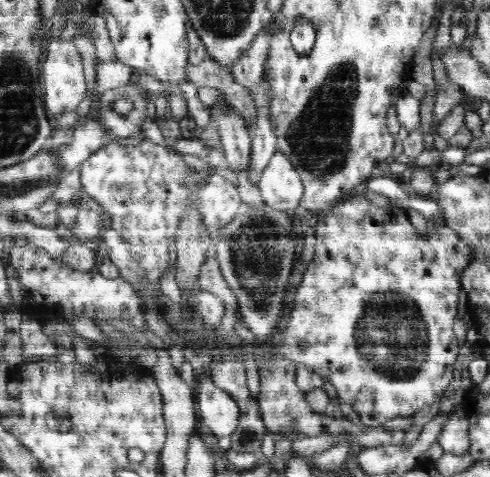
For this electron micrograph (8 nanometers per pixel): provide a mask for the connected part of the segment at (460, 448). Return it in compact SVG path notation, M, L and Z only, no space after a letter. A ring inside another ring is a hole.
M457 405L448 420L444 422L442 432L436 438L440 446L450 454L466 454L470 448L469 422L465 414Z

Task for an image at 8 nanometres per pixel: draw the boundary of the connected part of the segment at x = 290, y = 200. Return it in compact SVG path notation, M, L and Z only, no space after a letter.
M276 150L262 171L258 184L262 198L271 208L292 210L300 208L303 182L293 169L290 159Z

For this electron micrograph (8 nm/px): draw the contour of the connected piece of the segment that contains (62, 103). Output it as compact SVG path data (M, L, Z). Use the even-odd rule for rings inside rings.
M48 39L46 42L46 59L43 62L42 74L42 103L49 116L62 115L64 112L74 112L78 104L86 96L86 78L82 68L82 58L71 41Z

